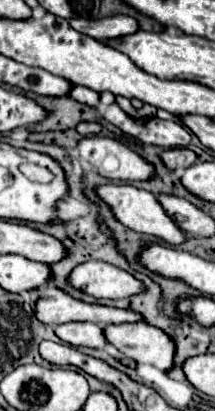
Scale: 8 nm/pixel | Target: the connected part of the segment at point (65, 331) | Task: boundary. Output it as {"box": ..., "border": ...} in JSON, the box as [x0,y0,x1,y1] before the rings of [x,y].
{"box":[54,323,104,347],"border":[[[64,323],[56,325],[54,333],[68,345],[84,345],[84,347],[104,347],[102,327],[96,323]]]}

